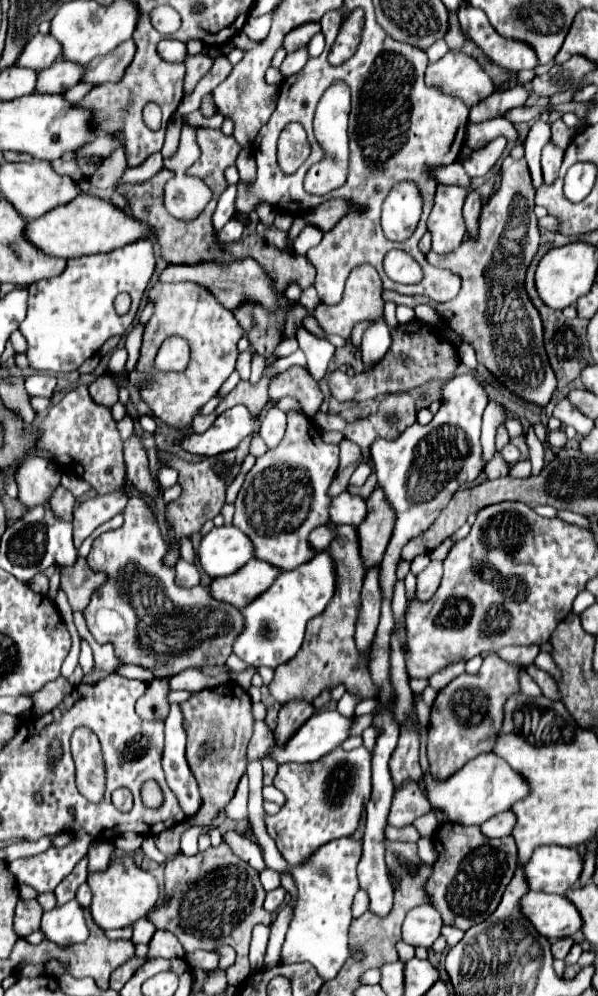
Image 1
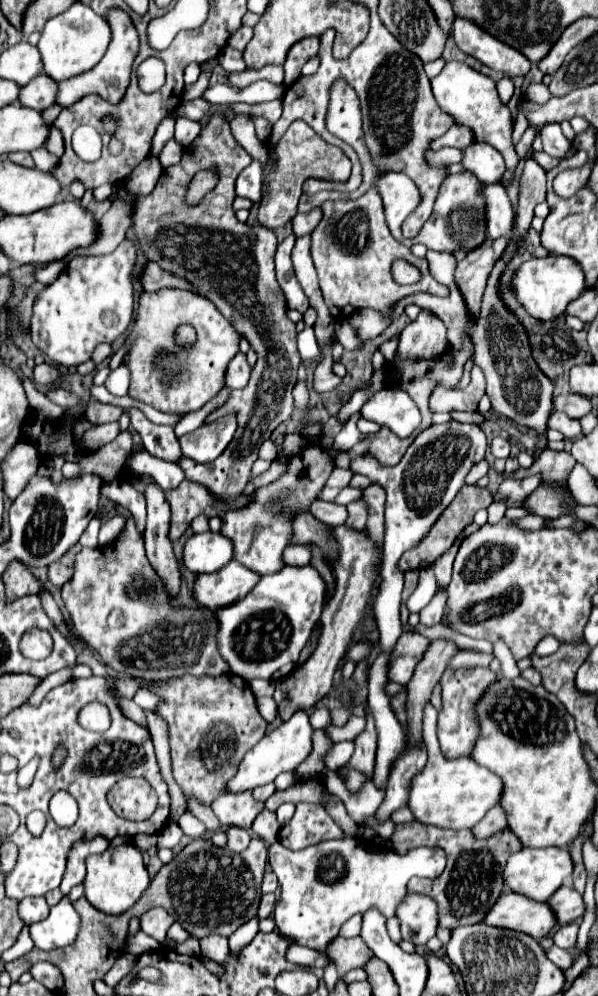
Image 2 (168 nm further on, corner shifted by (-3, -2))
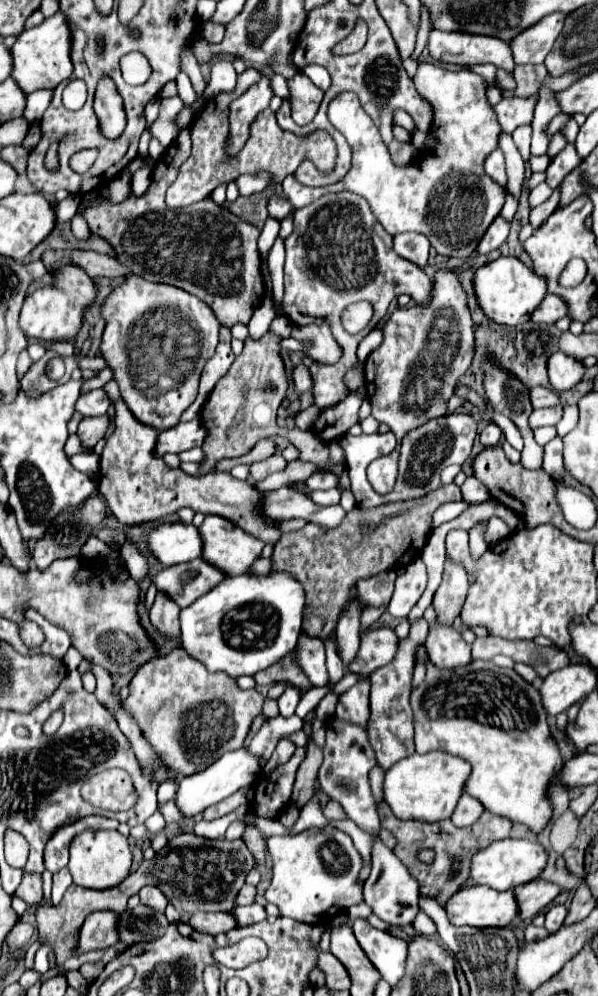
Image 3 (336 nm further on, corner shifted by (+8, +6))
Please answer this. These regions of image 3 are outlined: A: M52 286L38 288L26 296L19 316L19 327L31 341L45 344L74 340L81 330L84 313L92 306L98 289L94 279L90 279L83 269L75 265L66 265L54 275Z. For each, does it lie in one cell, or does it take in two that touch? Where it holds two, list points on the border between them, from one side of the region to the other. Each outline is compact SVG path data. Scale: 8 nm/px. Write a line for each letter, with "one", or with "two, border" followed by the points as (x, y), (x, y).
A: one

